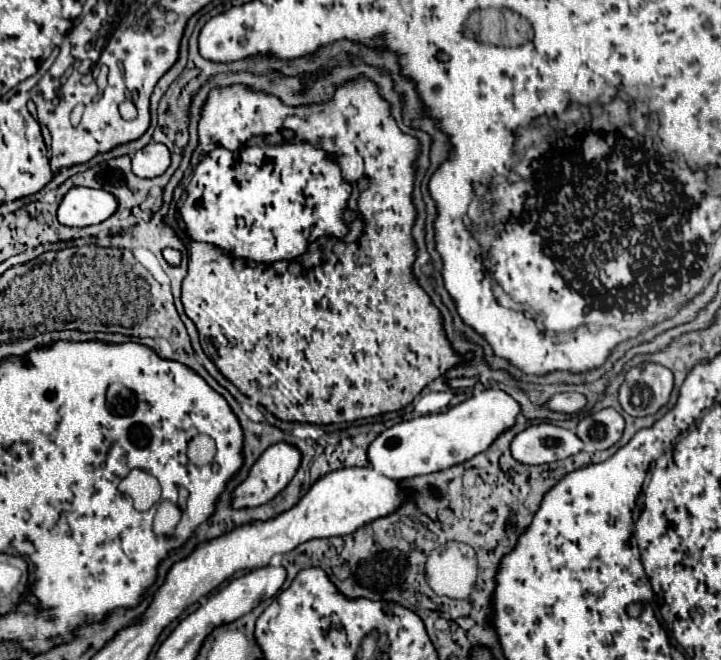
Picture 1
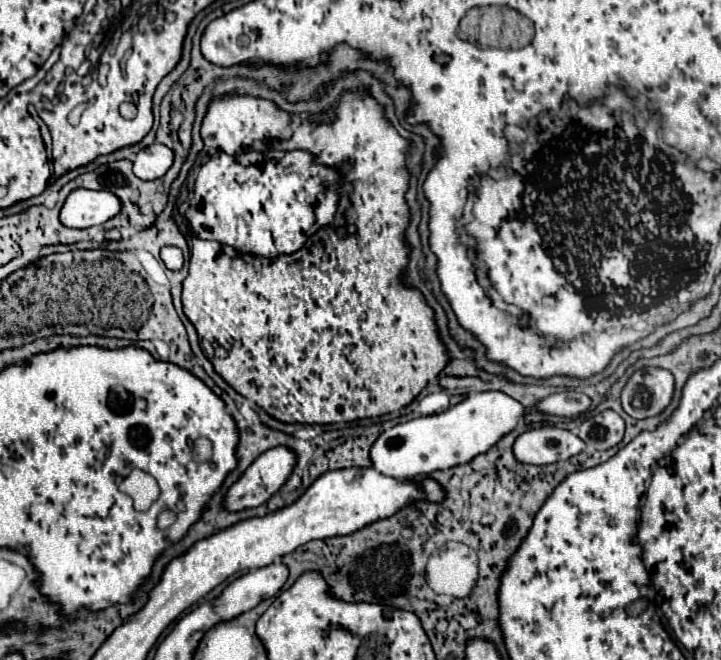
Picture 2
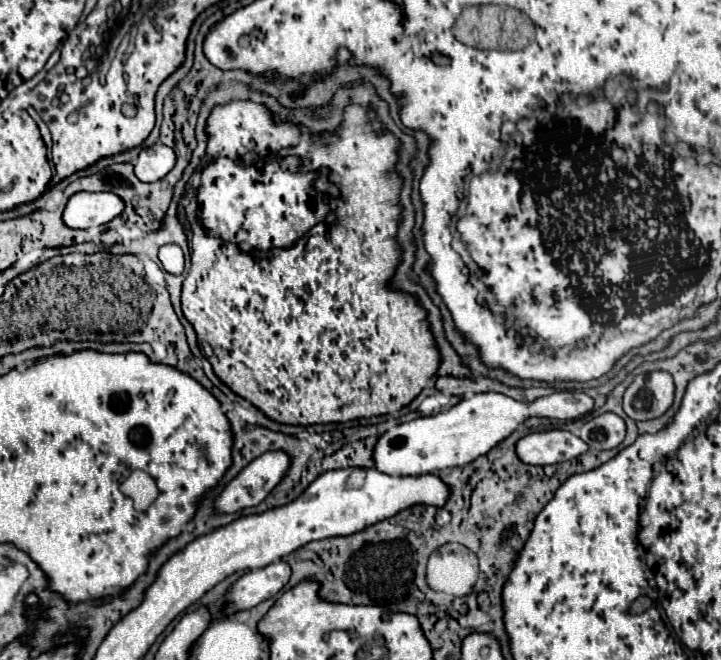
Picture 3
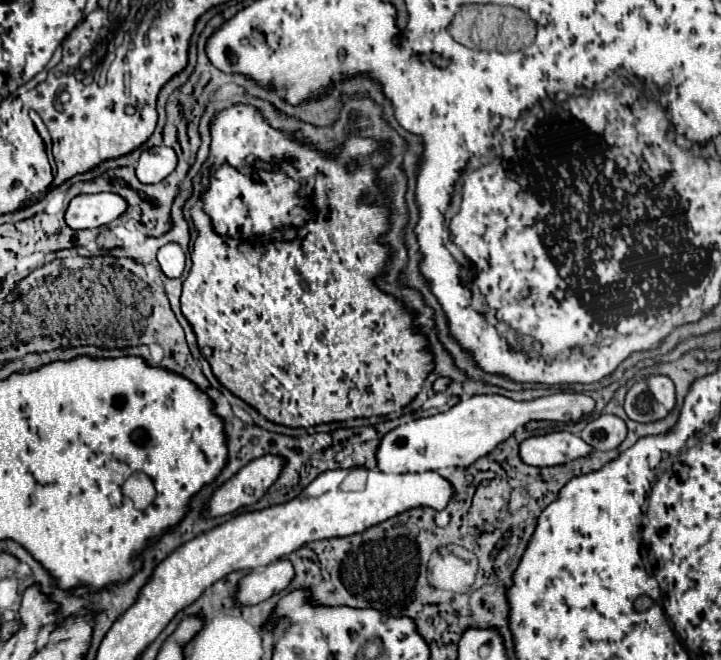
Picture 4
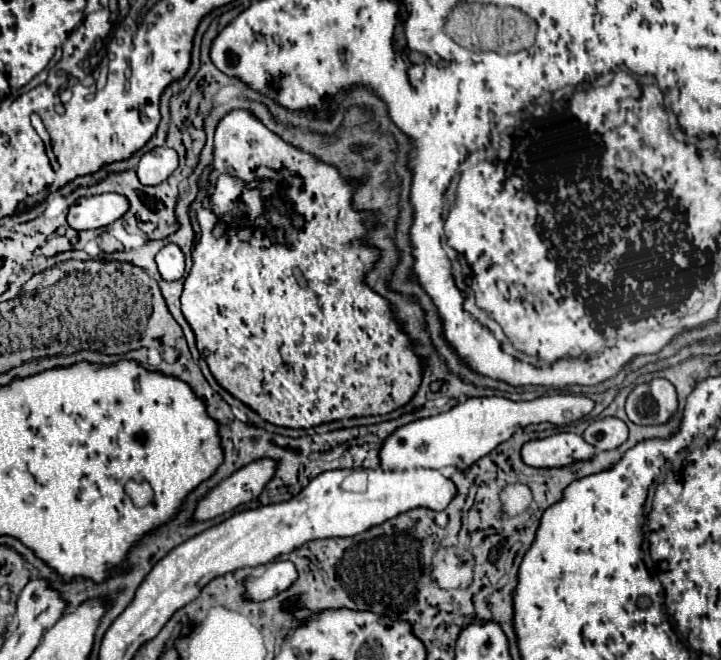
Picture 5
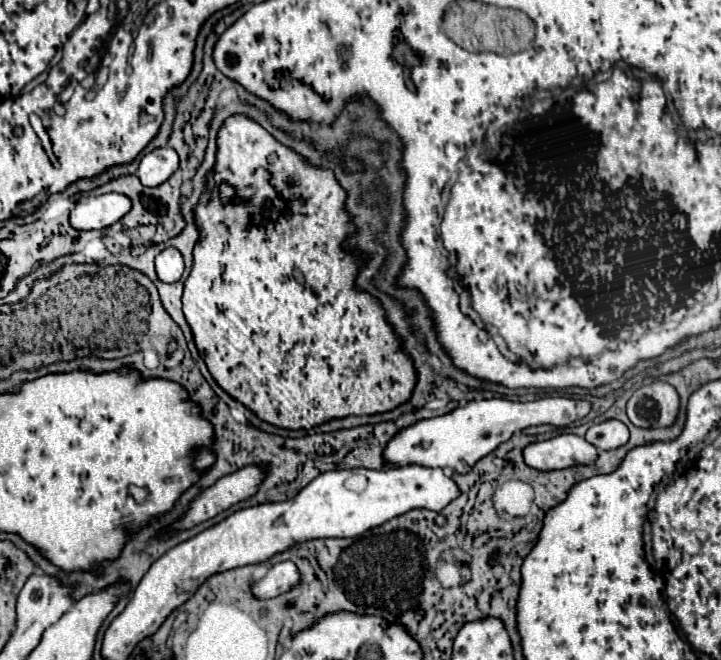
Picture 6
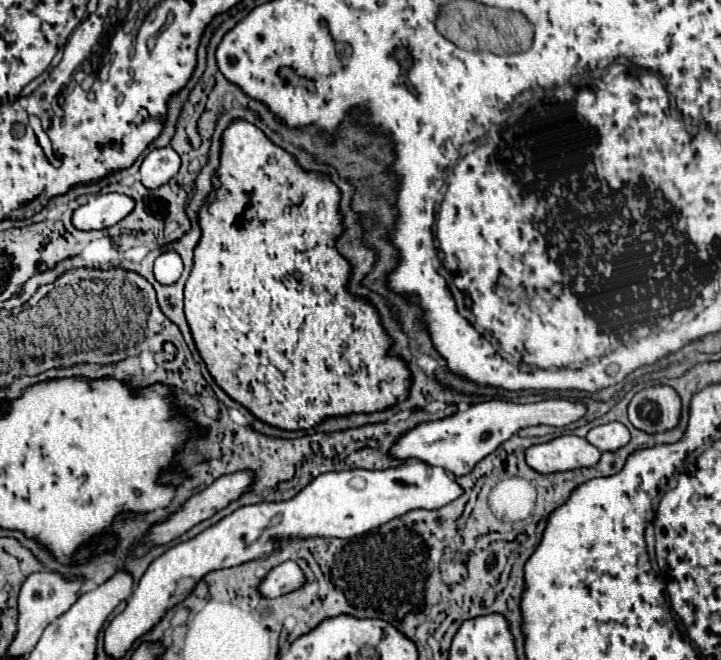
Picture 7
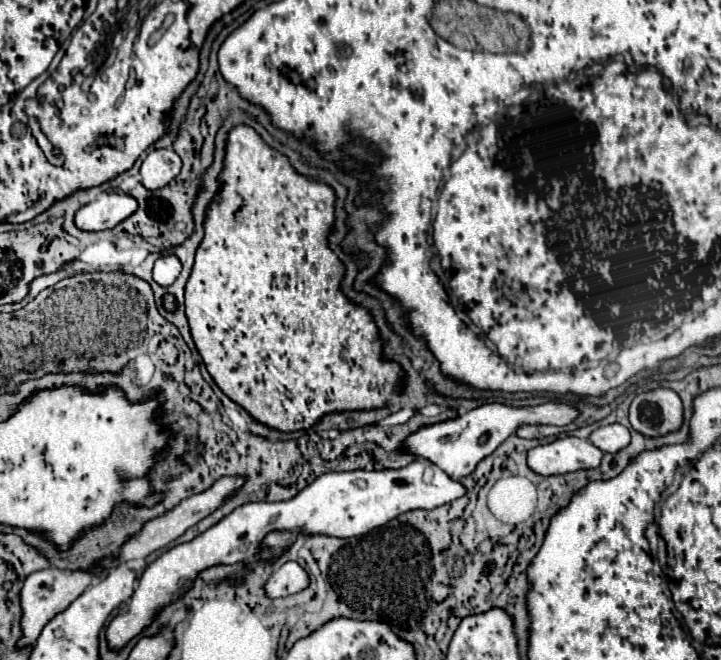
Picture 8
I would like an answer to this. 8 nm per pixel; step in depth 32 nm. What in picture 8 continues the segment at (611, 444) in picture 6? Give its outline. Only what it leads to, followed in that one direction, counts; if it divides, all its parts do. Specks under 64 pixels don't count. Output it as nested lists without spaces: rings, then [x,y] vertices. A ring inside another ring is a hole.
[[[610,424],[610,426],[602,426],[602,428],[594,430],[590,440],[602,452],[616,454],[620,448],[626,448],[630,444],[630,432],[622,424]]]

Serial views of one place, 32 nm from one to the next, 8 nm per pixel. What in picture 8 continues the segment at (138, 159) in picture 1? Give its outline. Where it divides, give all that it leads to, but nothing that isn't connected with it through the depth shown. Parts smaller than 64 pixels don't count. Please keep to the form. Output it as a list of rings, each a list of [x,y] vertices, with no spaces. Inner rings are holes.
[[[152,150],[140,168],[140,176],[142,176],[142,186],[146,186],[148,190],[158,190],[168,186],[182,168],[182,160],[174,150]]]

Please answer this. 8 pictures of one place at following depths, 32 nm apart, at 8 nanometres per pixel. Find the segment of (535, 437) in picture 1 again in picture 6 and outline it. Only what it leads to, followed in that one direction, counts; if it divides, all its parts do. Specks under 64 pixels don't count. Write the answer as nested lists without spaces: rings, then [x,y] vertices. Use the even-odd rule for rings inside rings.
[[[560,434],[524,448],[526,464],[540,472],[564,470],[576,464],[594,464],[596,456],[598,450],[576,434]]]

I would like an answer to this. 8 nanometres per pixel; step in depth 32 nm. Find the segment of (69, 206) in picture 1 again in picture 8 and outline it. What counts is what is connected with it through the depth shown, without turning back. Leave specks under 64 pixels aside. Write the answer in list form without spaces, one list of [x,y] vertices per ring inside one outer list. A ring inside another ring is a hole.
[[[108,192],[100,194],[94,202],[86,204],[76,212],[76,226],[80,230],[112,230],[120,222],[124,222],[128,216],[132,216],[138,210],[138,202],[120,192]]]

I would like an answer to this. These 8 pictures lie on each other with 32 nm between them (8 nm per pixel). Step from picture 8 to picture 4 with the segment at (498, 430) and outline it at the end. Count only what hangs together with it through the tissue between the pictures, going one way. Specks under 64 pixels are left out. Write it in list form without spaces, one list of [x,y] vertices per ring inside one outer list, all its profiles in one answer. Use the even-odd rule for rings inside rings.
[[[558,392],[532,402],[516,402],[506,396],[470,396],[460,400],[448,412],[418,418],[390,430],[376,452],[378,468],[382,472],[420,472],[420,470],[442,470],[448,466],[468,468],[478,458],[492,452],[500,442],[508,440],[518,426],[526,426],[532,420],[548,422],[578,422],[594,410],[594,400],[586,394]]]

